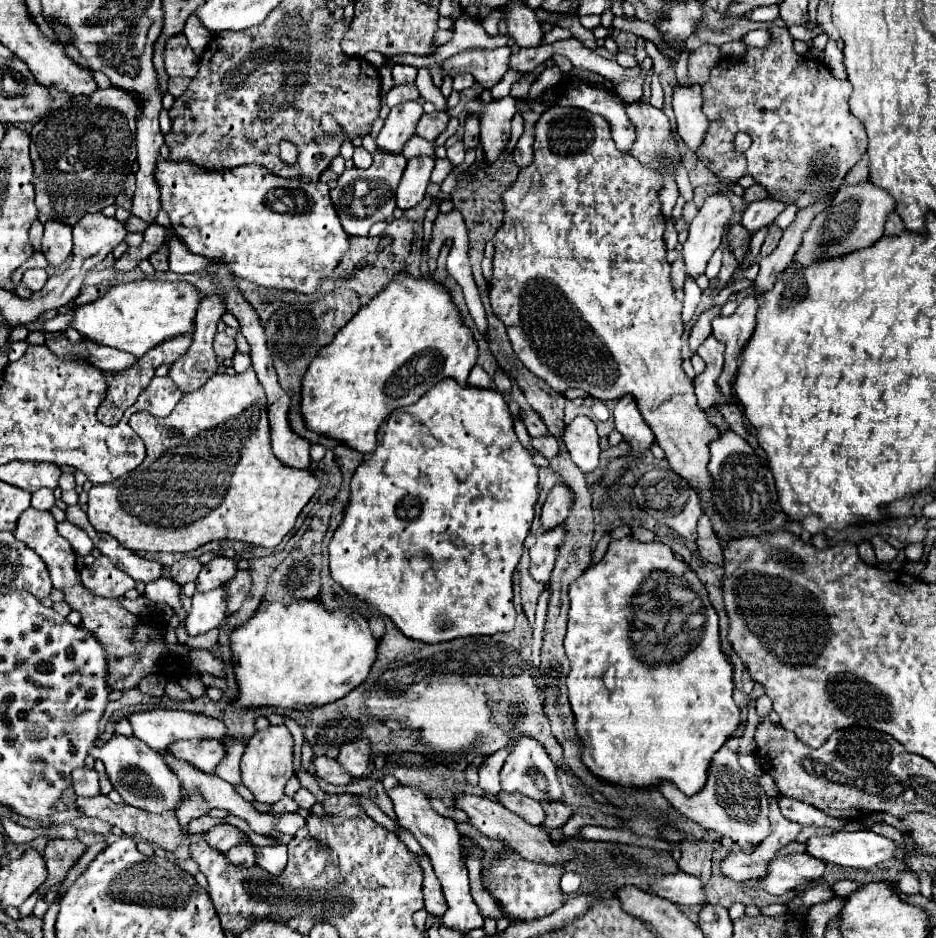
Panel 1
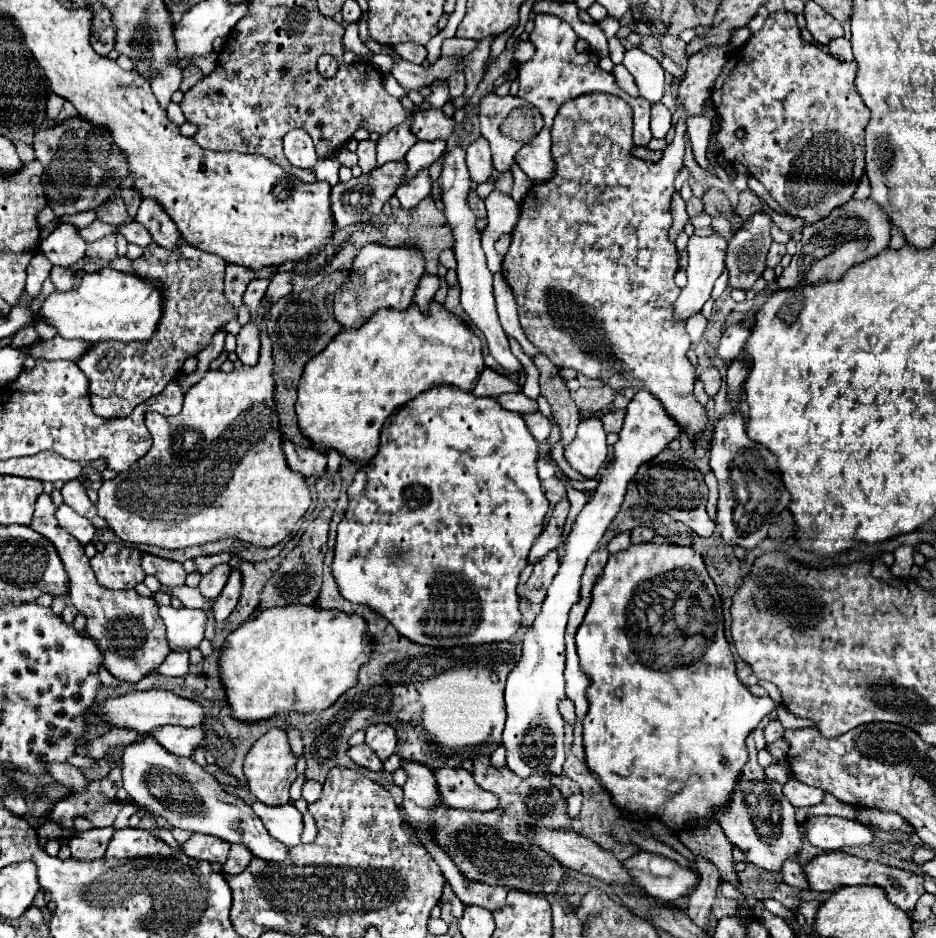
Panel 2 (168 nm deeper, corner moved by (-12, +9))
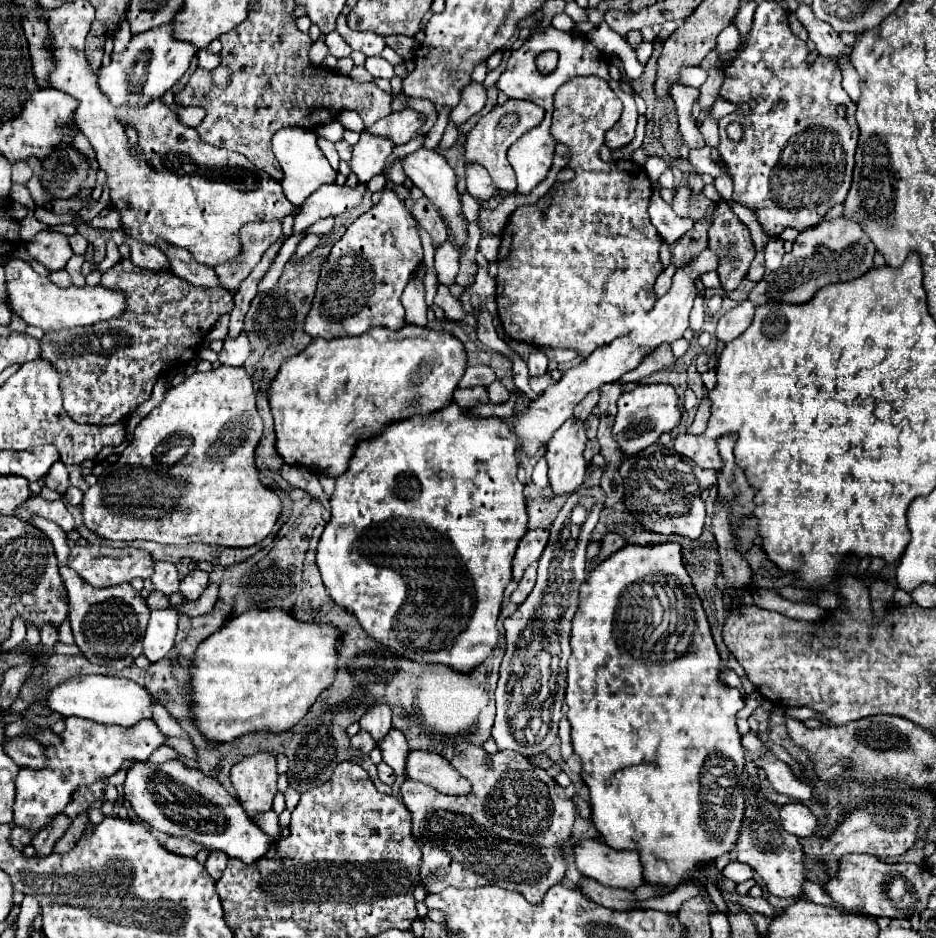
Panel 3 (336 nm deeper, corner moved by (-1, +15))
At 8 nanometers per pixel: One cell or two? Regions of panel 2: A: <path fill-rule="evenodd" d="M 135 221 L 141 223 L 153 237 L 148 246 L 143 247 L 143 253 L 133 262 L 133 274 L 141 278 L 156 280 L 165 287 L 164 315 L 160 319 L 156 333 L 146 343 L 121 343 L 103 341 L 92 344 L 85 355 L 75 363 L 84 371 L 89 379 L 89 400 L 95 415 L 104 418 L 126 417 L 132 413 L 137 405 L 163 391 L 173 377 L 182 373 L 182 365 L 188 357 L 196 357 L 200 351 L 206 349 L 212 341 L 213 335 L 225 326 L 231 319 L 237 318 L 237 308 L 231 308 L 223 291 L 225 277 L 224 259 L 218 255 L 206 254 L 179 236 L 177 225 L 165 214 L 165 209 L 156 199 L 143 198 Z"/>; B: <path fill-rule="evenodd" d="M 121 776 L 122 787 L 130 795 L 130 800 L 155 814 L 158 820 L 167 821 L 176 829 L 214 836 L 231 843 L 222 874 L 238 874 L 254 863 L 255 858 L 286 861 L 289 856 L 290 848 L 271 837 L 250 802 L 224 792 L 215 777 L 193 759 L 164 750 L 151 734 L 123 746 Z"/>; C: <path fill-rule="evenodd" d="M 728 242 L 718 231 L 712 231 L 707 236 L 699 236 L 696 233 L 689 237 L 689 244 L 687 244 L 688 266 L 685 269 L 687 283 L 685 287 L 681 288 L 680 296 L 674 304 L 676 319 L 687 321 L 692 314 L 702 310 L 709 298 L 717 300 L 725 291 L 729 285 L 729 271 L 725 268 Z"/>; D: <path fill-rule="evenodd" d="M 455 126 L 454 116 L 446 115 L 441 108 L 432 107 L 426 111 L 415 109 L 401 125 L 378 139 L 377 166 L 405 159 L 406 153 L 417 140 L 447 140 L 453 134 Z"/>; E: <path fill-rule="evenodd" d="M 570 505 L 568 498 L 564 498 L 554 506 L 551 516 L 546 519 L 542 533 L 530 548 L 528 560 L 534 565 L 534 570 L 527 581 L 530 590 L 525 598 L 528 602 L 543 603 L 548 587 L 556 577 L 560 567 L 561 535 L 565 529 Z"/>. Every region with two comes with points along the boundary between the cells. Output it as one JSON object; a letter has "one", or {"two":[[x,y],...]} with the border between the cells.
{"A":{"two":[[180,237],[173,249],[161,246],[153,239]]},"B":{"two":[[231,844],[239,842],[244,845],[254,858]]},"C":{"two":[[725,268],[713,283],[710,293],[711,297]]},"D":{"two":[[412,113],[410,127],[417,139]]},"E":{"two":[[558,550],[550,550],[533,564]]}}

